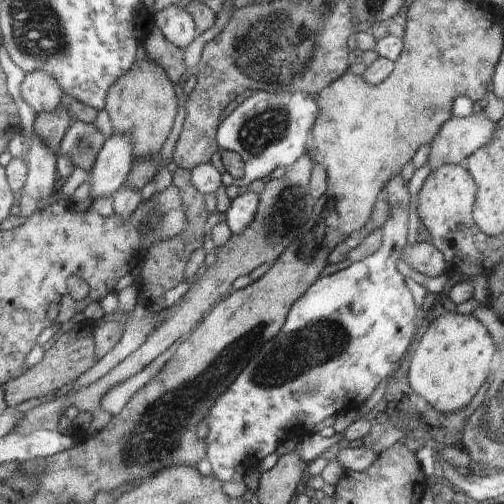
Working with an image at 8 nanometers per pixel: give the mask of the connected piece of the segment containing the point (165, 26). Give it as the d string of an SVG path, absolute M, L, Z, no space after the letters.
M170 6L162 9L155 14L155 20L170 42L183 50L200 35L196 18L186 7Z

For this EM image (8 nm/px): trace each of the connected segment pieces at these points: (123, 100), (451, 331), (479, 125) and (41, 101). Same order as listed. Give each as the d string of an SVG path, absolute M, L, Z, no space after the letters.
M146 58L136 62L134 68L126 72L122 78L118 78L110 89L106 109L115 127L114 134L130 132L134 136L136 157L149 158L160 155L164 144L168 142L178 116L179 102L176 87L170 74L164 70L164 66Z
M446 313L434 322L426 323L409 364L410 386L418 398L423 398L441 413L456 413L468 406L490 374L494 342L488 330L471 314Z
M483 113L466 118L450 118L430 145L427 164L434 169L452 163L465 165L466 160L482 146L488 145L494 135L495 122Z
M36 70L26 74L21 84L21 94L39 114L58 110L66 96L66 90L46 70Z

